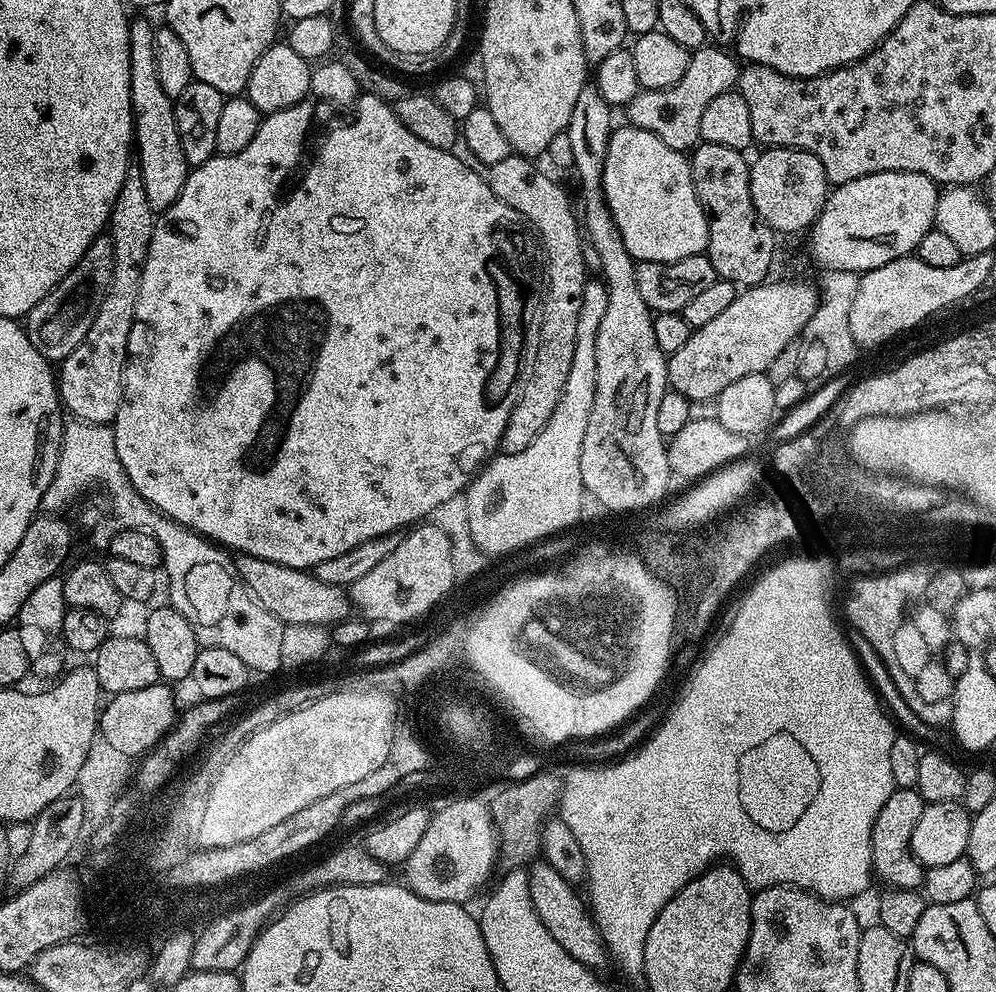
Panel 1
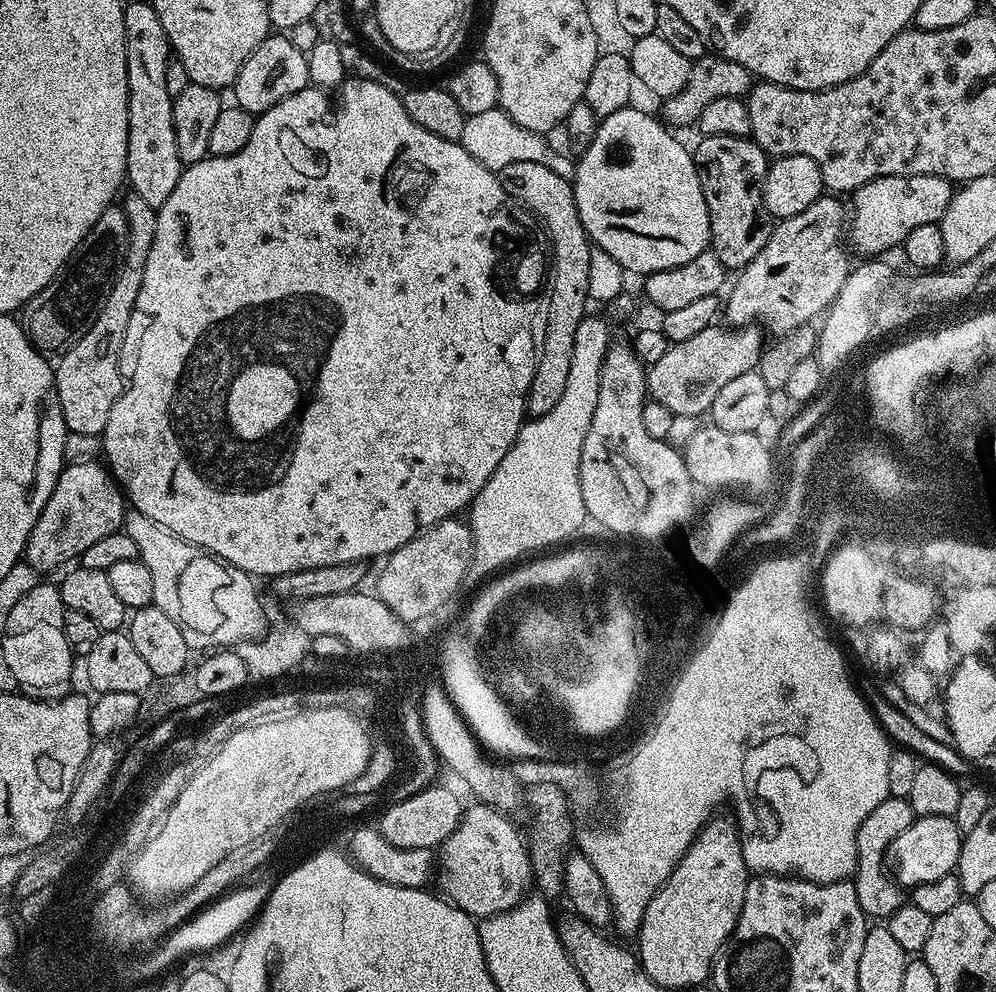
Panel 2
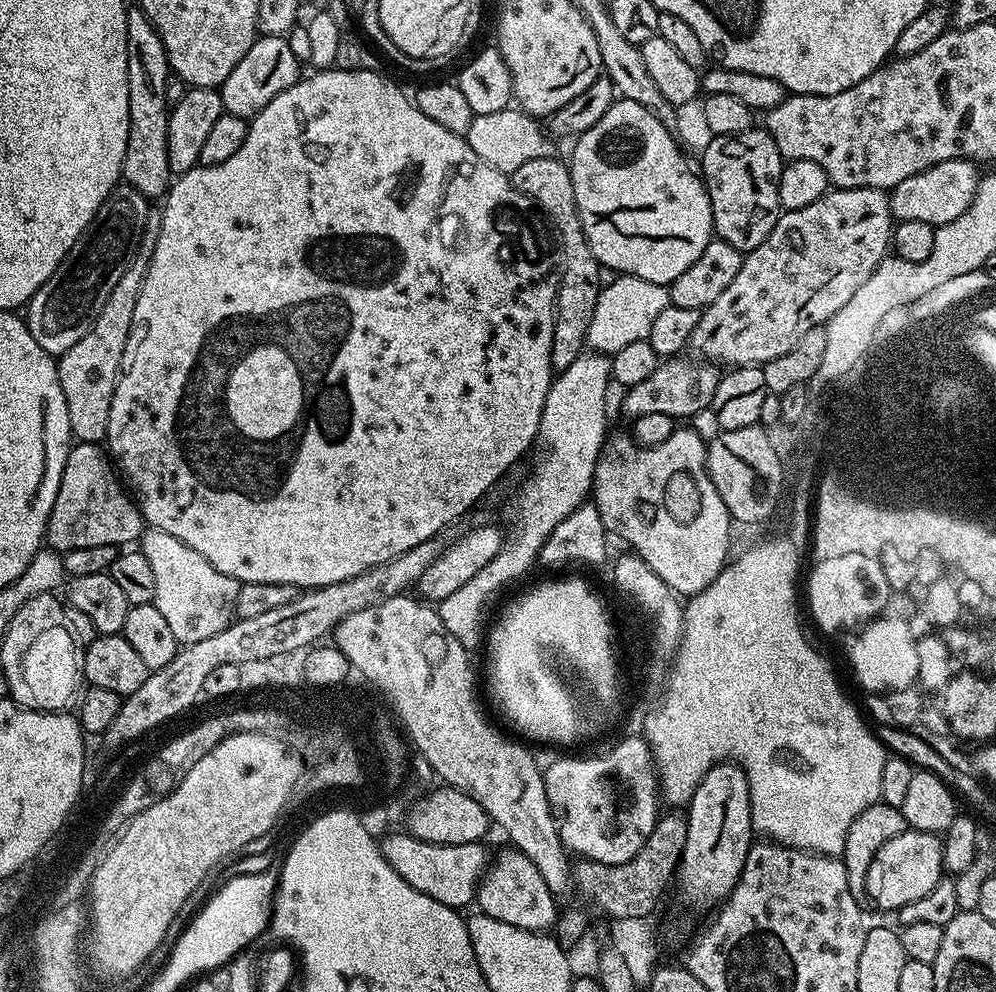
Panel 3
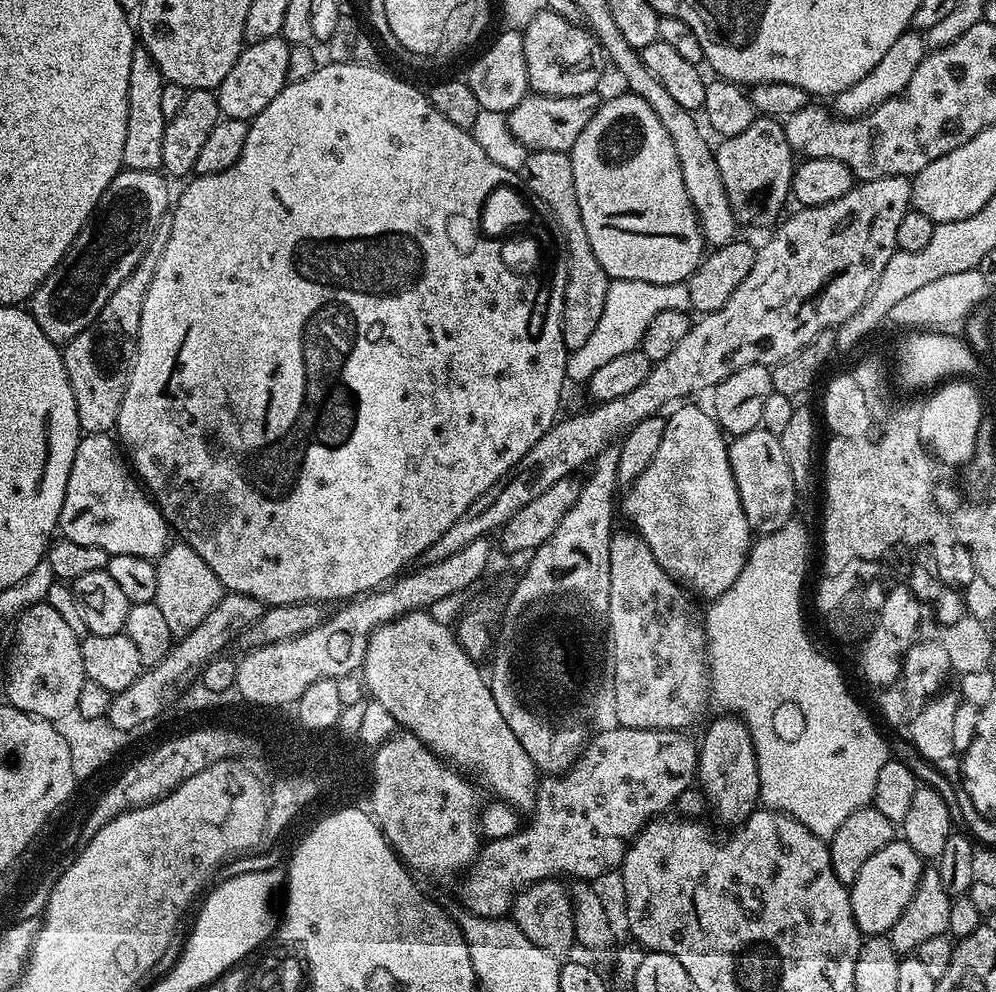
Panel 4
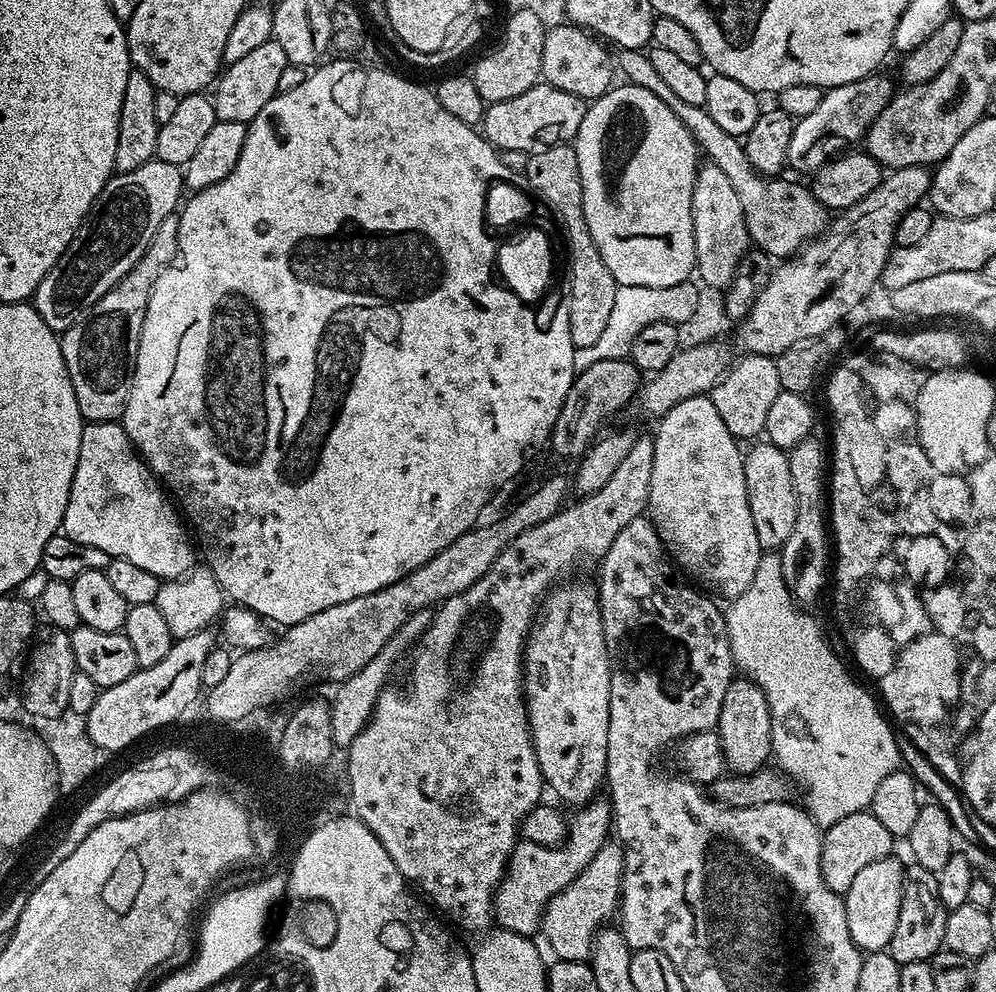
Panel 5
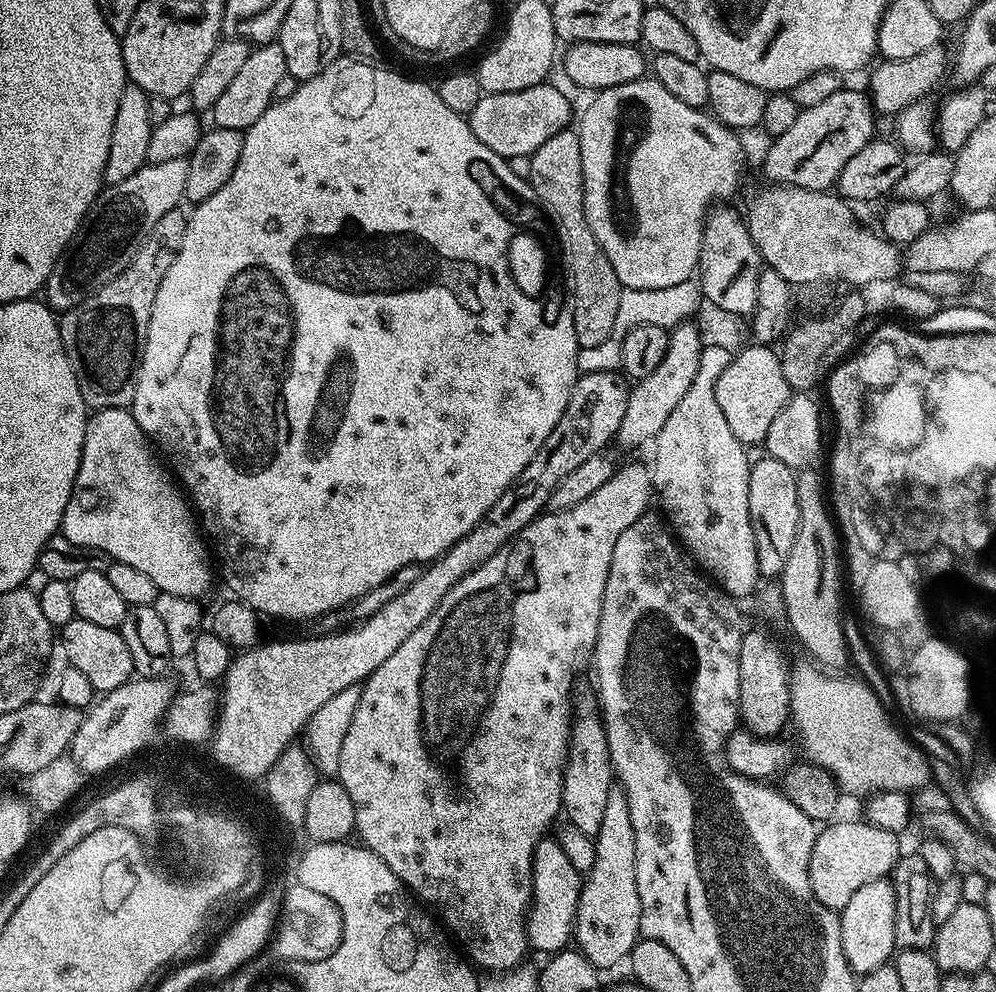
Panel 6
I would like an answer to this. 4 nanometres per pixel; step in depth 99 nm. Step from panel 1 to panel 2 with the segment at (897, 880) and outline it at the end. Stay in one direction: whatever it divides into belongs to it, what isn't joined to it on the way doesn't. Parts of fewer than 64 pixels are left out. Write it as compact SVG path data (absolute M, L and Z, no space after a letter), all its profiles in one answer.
M888 796L866 818L862 826L858 826L856 835L856 875L854 883L858 894L858 906L862 906L865 916L875 918L887 918L895 914L906 902L906 892L901 885L897 884L890 875L888 860L888 847L910 826L914 819L914 813L910 802L903 796Z

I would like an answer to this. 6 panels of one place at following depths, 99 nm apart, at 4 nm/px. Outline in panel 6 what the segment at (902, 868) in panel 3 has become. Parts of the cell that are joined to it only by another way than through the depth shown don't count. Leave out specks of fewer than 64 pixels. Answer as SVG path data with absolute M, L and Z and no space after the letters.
M891 879L866 882L866 886L860 887L854 898L850 898L850 902L839 909L838 915L842 950L853 972L863 974L893 959L897 946L894 938L894 892Z

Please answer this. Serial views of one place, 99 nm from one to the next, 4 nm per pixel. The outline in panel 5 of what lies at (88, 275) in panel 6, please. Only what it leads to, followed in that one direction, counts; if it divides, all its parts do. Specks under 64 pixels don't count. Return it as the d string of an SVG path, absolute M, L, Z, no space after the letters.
M155 158L138 166L138 170L113 174L106 182L102 194L98 194L98 198L92 203L88 217L74 234L62 258L58 258L56 265L49 270L46 278L42 278L42 282L36 288L34 307L38 314L42 314L42 322L46 322L50 330L63 334L70 326L74 326L85 312L91 312L93 306L136 265L138 258L146 254L150 238L154 238L154 230L158 230L163 220L181 207L185 192L181 165L162 162Z

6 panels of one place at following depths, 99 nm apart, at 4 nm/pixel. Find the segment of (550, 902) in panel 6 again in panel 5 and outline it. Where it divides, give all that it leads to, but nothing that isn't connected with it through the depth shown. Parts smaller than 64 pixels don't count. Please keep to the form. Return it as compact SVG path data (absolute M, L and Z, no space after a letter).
M603 799L589 800L579 810L573 811L576 813L571 813L568 821L568 839L563 846L538 846L525 839L514 845L508 866L504 870L504 878L496 887L496 894L492 898L492 914L499 927L529 938L540 932L540 920L550 898L570 886L570 882L574 882L574 878L578 878L578 874L586 870L598 850L602 850L602 846L609 843L610 833L614 828L614 817L611 803Z

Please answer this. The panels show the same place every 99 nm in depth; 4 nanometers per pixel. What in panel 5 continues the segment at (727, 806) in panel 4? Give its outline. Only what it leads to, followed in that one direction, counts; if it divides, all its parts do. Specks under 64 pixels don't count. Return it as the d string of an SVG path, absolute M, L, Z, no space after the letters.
M733 679L726 698L722 698L722 710L714 731L720 735L727 767L733 773L750 775L765 767L772 756L772 719L766 694L750 679Z

